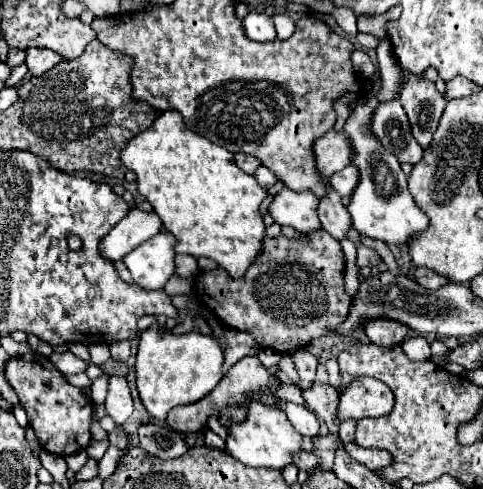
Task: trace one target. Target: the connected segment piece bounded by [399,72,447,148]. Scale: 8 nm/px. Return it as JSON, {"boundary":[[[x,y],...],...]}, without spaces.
{"boundary":[[[409,72],[403,74],[407,76],[407,84],[399,100],[409,116],[415,140],[421,148],[427,148],[439,126],[447,100],[435,90],[433,82],[425,82],[421,76],[411,76]]]}

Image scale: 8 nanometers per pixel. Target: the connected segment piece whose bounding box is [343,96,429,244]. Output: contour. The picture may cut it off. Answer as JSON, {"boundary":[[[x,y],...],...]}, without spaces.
{"boundary":[[[363,96],[355,110],[351,110],[347,124],[343,126],[343,134],[349,138],[353,158],[351,164],[359,170],[359,184],[351,192],[351,202],[347,206],[351,214],[351,226],[371,238],[379,238],[387,244],[401,244],[409,242],[409,238],[427,228],[429,218],[417,208],[409,190],[407,190],[407,176],[401,170],[401,164],[395,154],[383,148],[377,136],[371,130],[373,112],[379,100],[375,96]]]}

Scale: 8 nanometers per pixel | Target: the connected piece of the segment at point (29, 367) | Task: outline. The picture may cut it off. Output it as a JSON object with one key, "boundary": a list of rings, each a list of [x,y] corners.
{"boundary":[[[29,352],[23,356],[13,356],[5,366],[5,376],[13,390],[19,396],[21,406],[27,412],[29,424],[33,426],[39,444],[51,454],[69,456],[87,448],[91,440],[89,422],[93,404],[87,396],[81,394],[79,388],[65,382],[63,374],[55,370],[55,366],[37,352]]]}

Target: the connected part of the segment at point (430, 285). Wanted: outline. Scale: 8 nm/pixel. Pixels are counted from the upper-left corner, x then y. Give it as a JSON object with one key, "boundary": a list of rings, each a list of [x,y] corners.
{"boundary":[[[415,268],[413,276],[415,276],[415,282],[427,290],[435,290],[435,288],[441,288],[443,284],[447,284],[447,278],[431,272],[429,268]]]}

